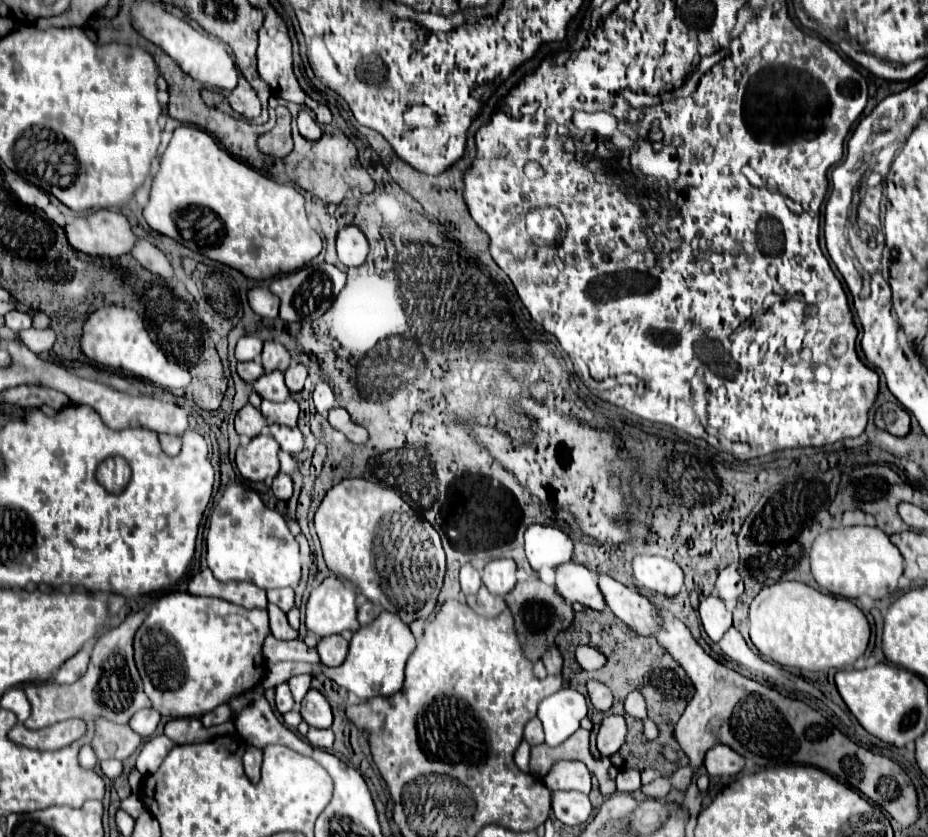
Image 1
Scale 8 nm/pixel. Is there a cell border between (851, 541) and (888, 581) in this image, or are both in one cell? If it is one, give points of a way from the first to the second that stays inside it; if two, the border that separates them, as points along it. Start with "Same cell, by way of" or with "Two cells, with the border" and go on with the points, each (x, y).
Same cell, by way of (866, 567)

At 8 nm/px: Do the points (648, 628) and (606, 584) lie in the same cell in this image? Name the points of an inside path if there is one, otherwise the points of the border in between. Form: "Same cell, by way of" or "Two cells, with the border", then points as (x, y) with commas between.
Same cell, by way of (628, 610)

